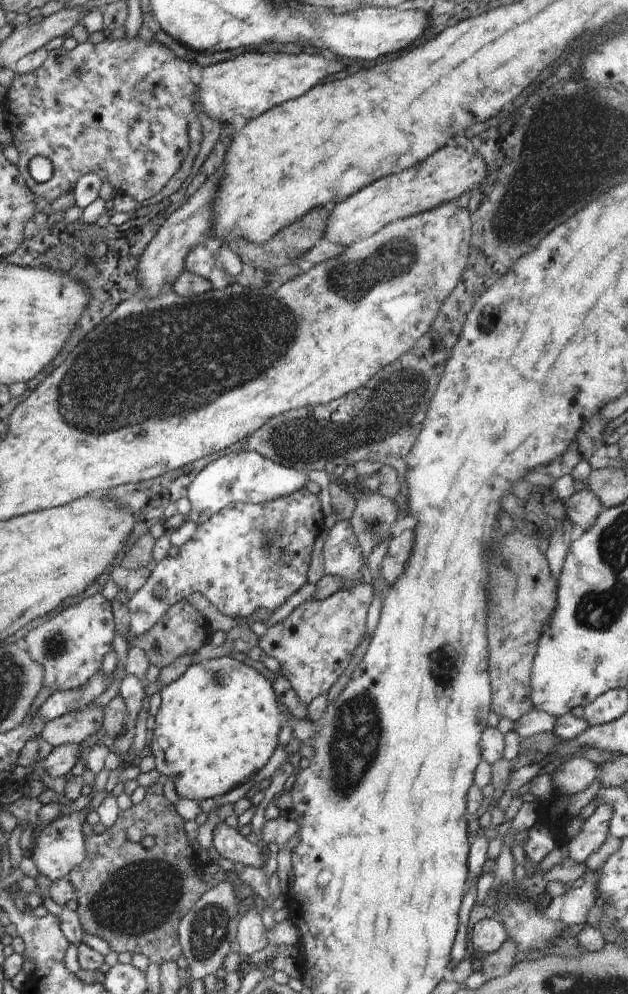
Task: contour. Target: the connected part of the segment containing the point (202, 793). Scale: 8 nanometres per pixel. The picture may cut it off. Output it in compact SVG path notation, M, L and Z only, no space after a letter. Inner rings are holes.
M219 657L190 665L177 680L164 686L160 696L162 704L148 744L158 772L176 778L174 786L178 797L196 802L222 797L258 774L279 746L282 713L273 685L262 673L234 658Z

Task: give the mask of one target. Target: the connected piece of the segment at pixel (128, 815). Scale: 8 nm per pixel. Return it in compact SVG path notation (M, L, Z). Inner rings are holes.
M155 783L146 789L146 797L140 804L122 810L117 822L102 834L84 835L86 858L65 878L76 892L78 914L83 930L106 940L116 953L144 954L150 963L162 965L176 961L181 955L178 928L180 920L210 888L227 880L222 867L215 864L199 864L195 861L192 844L184 829L185 820L175 810L174 804L164 796L162 784ZM152 836L155 844L148 849L142 845L145 837Z

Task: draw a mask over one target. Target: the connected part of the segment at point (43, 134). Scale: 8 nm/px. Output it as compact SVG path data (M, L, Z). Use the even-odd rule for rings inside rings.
M106 38L97 45L87 41L83 44L79 44L71 51L64 47L53 49L48 53L44 64L42 64L40 68L26 74L14 75L12 84L7 88L7 94L3 100L4 117L6 124L13 134L12 144L20 154L17 167L27 187L35 195L42 196L42 198L46 198L46 200L52 203L58 196L62 196L62 194L73 190L74 185L82 175L97 173L103 181L109 182L110 186L113 186L118 194L130 194L138 203L144 202L144 200L148 200L148 198L152 198L152 196L156 196L156 194L164 188L168 180L178 172L178 168L182 166L182 162L184 162L184 158L186 158L189 146L191 145L187 131L189 124L186 117L195 108L194 96L197 86L188 75L190 68L187 60L174 55L171 49L162 42L157 42L155 39L144 42L140 38L133 39L132 41L127 41L124 38L110 41ZM38 155L46 156L54 167L52 178L43 183L36 182L28 172L28 162Z

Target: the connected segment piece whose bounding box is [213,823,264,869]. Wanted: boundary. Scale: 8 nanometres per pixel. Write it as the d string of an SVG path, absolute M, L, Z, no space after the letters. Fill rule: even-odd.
M220 823L213 830L213 846L220 857L231 860L232 863L244 864L261 868L262 850L257 844L251 844L239 834L238 828L231 828L226 823Z

